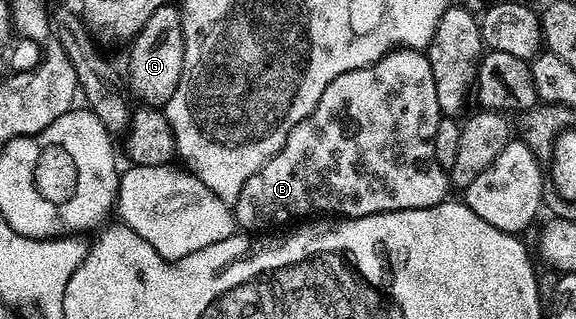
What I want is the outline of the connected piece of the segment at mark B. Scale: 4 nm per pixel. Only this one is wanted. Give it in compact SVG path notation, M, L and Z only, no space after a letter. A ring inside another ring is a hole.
M395 49L389 51L380 61L368 65L364 69L352 69L348 73L340 73L324 89L320 96L320 101L316 109L304 121L300 121L288 133L288 141L284 141L282 151L270 158L262 168L259 169L240 189L238 200L232 204L232 212L235 224L246 233L262 233L265 227L274 227L277 223L286 223L289 219L294 219L297 215L310 217L313 211L323 211L326 217L349 217L359 219L365 215L379 215L385 211L403 211L404 209L428 209L441 203L447 202L449 191L452 191L452 184L448 172L436 161L436 149L434 148L434 138L436 137L436 125L443 119L442 110L436 101L436 81L432 77L432 65L430 58L421 51L409 49Z

